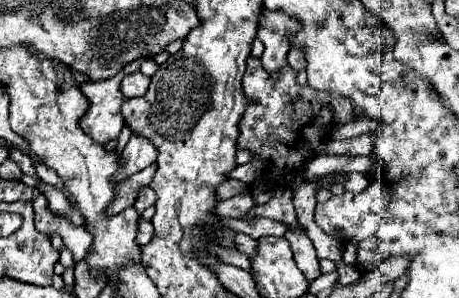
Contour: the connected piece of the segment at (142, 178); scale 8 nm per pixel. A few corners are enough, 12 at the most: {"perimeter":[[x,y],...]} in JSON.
{"perimeter":[[156,165],[120,181],[110,211],[132,207],[138,191],[154,179]]}

